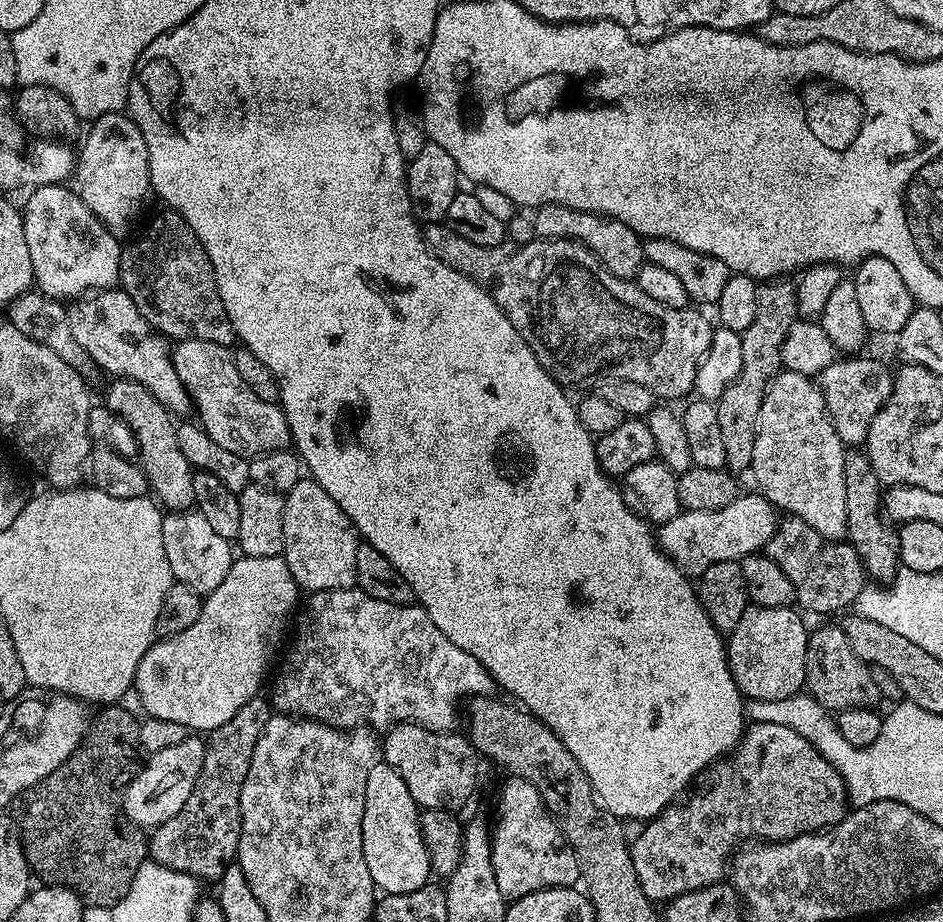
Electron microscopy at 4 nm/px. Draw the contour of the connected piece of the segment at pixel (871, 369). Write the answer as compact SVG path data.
M864 354L851 358L837 358L818 377L820 392L824 395L828 416L838 430L838 438L845 446L860 446L867 441L870 422L882 410L892 393L893 373L876 360L867 360Z

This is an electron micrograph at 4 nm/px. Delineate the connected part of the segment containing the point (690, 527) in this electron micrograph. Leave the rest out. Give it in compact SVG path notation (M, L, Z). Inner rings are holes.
M741 494L722 510L682 510L670 522L659 525L658 543L676 567L689 578L699 578L714 562L737 562L767 549L778 527L778 512L764 496Z

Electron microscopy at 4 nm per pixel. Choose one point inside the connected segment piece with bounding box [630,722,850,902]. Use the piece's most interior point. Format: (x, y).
(776, 785)

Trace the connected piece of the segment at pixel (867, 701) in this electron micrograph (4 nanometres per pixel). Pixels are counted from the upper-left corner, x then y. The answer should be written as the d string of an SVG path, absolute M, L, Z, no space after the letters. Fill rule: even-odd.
M828 624L825 628L813 627L809 631L804 682L807 691L824 708L840 710L876 706L880 700L880 688L872 672L873 669L854 654L843 627Z

